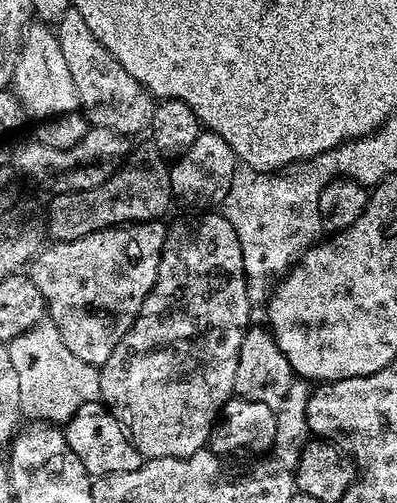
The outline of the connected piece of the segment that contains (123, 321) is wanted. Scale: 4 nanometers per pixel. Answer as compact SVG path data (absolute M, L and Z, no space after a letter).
M164 221L132 222L129 225L111 227L109 230L91 232L82 239L56 242L46 245L31 262L31 277L43 292L47 307L47 318L59 328L63 344L73 355L79 356L83 364L100 367L107 364L111 352L115 352L119 340L127 336L131 324L143 308L143 300L151 292L159 272L159 260L165 247Z

